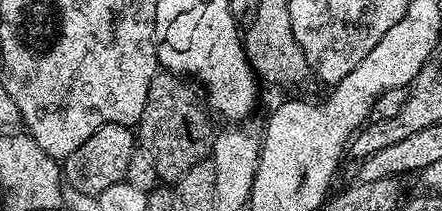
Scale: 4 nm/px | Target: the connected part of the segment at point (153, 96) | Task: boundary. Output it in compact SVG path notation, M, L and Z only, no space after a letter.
M161 70L152 78L146 109L142 109L142 117L138 124L138 139L143 150L151 155L160 181L179 181L187 171L194 169L194 165L211 156L214 130L212 131L212 123L208 120L207 114L209 115L209 112L202 106L201 92L185 76L173 75L171 71Z

